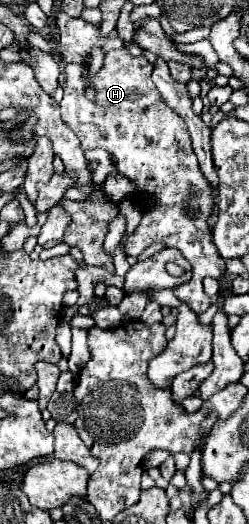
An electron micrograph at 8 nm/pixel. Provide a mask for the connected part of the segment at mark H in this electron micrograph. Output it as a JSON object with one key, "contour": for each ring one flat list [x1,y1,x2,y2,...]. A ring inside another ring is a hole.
{"contour":[[125,48,107,52,103,68,95,76,89,76,89,78,83,78,85,72,79,64,67,64,65,66,65,96,59,104,61,106,61,118,81,140,83,152,93,150,93,148,105,148,113,156,117,170,137,184,139,196,157,198,159,204,155,208,147,208,143,212,141,224,127,238,125,252,127,252,127,256,137,256,139,252,143,252,153,242,165,242,167,246,177,248,191,262,193,278,189,280,189,284,177,286,173,292,181,302,185,302,197,314,201,314,209,308,209,296,203,292,201,280,205,276,219,278,225,272,225,260,219,256,215,244,211,242,211,230,207,226,209,214,211,214,213,204,215,204,213,190,209,190,209,184,205,184,205,178,197,166,197,158,195,158,193,148,191,148,189,130,187,130,183,118,163,102,161,94,157,92,157,88,151,80,151,72,153,72,153,66,149,64,149,60,145,56,131,56],[87,88,95,90,95,102,85,96]]}

